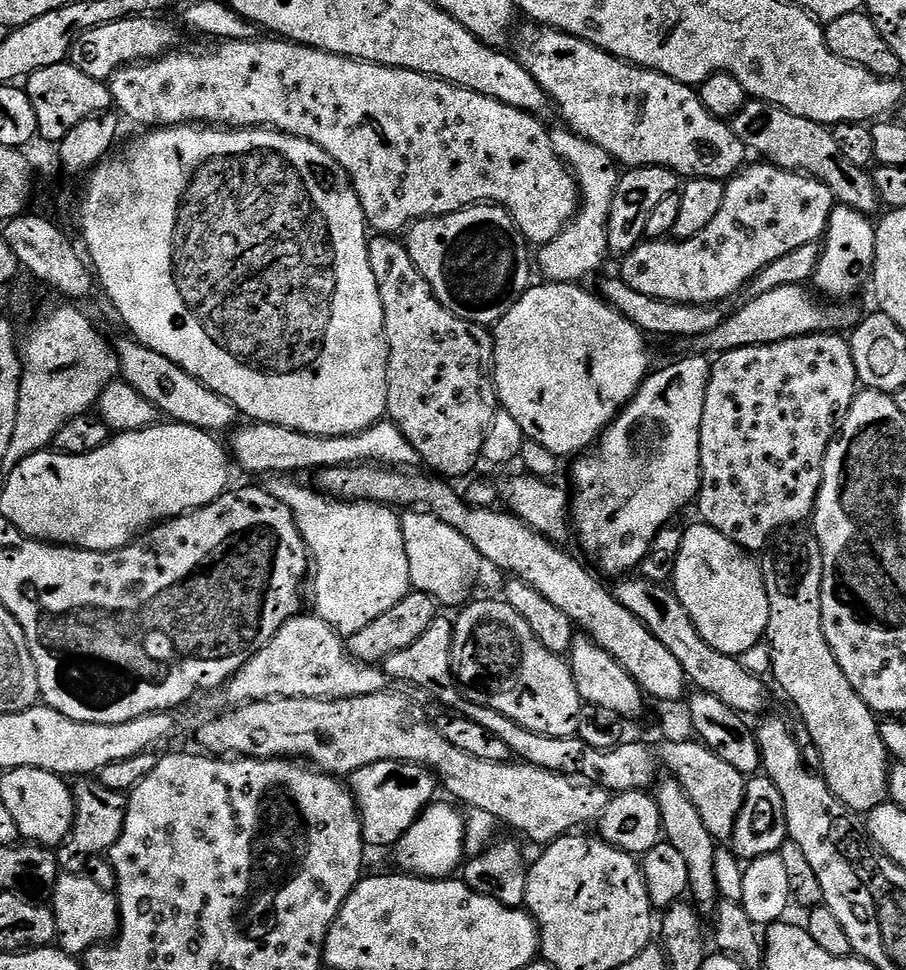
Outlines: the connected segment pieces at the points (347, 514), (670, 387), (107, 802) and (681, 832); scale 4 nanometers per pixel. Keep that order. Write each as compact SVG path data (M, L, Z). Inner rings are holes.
M276 474L269 480L272 481L266 484L266 491L288 507L308 547L310 592L312 588L315 615L326 621L341 637L358 634L358 630L374 622L374 618L386 614L386 610L398 606L398 602L402 602L402 598L413 591L400 516L389 505L341 502L315 487L303 488L302 485L295 484L292 481L295 479L288 474Z
M688 354L685 360L669 368L660 368L657 372L655 369L620 409L616 419L604 429L594 450L575 461L577 464L572 468L573 489L570 492L570 524L574 536L580 539L584 547L583 555L601 573L609 572L619 577L631 573L628 572L631 568L632 571L639 569L657 534L669 527L675 521L672 519L691 500L693 503L699 497L700 427L711 373L709 357L697 354Z
M80 778L71 785L72 796L76 800L76 817L72 823L70 834L59 845L58 859L65 873L80 874L95 856L111 853L114 842L124 829L124 813L126 796L123 792L106 790L96 778Z
M664 774L664 777L657 779L654 784L654 795L656 805L662 818L662 836L682 858L686 858L686 870L688 871L688 892L690 893L691 903L700 914L715 913L718 901L721 899L718 890L718 878L714 876L714 858L718 841L706 830L706 822L702 822L702 814L690 802L686 790L676 777L671 774ZM656 788L656 789L655 789ZM692 896L692 897L691 897Z

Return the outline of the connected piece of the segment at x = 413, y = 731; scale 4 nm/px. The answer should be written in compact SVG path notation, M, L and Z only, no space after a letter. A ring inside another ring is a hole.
M385 690L378 694L347 696L341 700L319 700L305 696L278 696L275 700L252 700L248 704L229 707L228 712L208 720L196 732L196 740L207 755L217 758L251 758L254 760L278 760L299 758L319 771L337 778L344 778L362 766L387 760L405 760L421 764L433 772L437 781L449 792L453 801L469 809L486 810L499 820L501 825L509 824L516 832L529 836L539 846L547 846L560 836L575 833L583 824L599 821L603 816L610 793L602 786L581 776L567 776L561 772L551 772L533 764L523 762L482 762L462 754L446 742L446 738L436 729L435 723L411 700L400 692Z

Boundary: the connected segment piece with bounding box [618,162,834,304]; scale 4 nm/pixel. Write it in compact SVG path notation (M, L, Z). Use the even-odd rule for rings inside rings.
M767 162L756 163L760 164L749 163L747 166L741 168L731 180L725 183L722 210L718 210L714 222L710 222L710 226L706 226L706 230L702 230L700 234L694 234L694 238L690 238L689 240L677 240L675 238L645 239L634 250L627 252L619 261L620 269L618 269L618 275L621 280L626 282L626 286L634 286L634 290L639 290L642 294L650 294L650 298L673 300L679 304L720 304L721 302L725 302L724 300L730 299L739 288L741 291L741 289L747 286L762 269L770 266L770 262L774 262L774 258L782 258L782 254L790 254L790 250L798 250L798 246L802 246L803 244L817 243L824 233L828 231L828 219L834 207L830 190L813 176L806 176L802 172L791 172L785 168L779 168L777 164Z

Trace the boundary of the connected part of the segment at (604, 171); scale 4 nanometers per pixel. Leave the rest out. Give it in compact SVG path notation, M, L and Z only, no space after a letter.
M559 127L551 129L554 150L570 169L572 175L576 177L576 185L580 188L580 207L576 210L576 217L560 231L558 236L539 249L538 272L539 275L540 272L544 275L541 277L545 281L553 284L574 284L584 282L587 276L594 275L603 266L604 259L609 259L608 219L610 218L610 206L614 206L614 190L618 190L618 182L622 172L616 163L616 159L610 154L606 154L606 150L602 150L602 146L576 135L567 127Z

